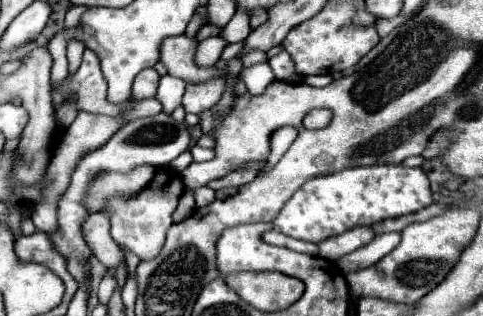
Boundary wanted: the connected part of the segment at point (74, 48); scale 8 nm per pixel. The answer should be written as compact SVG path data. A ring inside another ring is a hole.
M68 40L68 72L74 74L82 62L82 52L84 52L82 40Z

